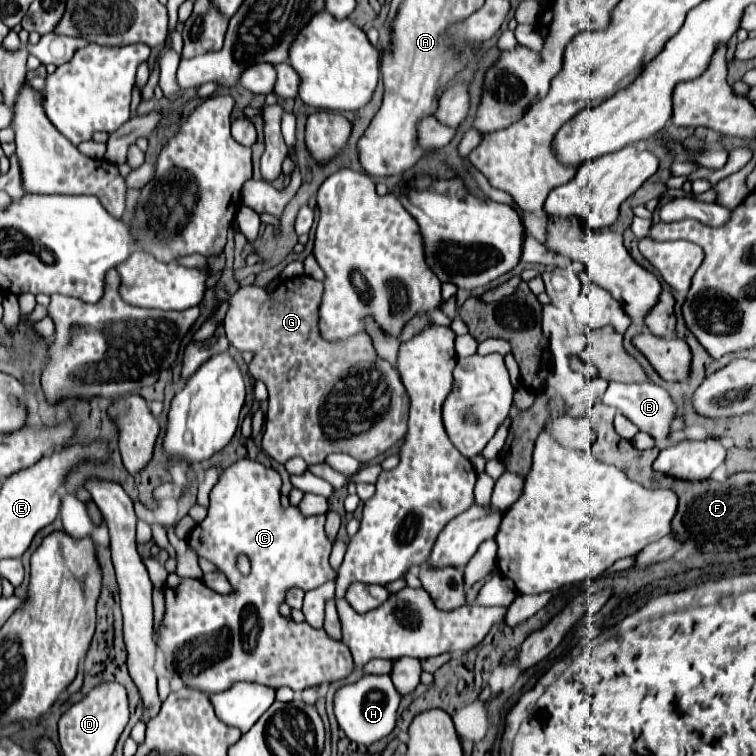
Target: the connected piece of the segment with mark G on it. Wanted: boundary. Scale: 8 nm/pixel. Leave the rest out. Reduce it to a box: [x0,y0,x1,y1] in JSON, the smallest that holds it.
[225,275,409,465]

